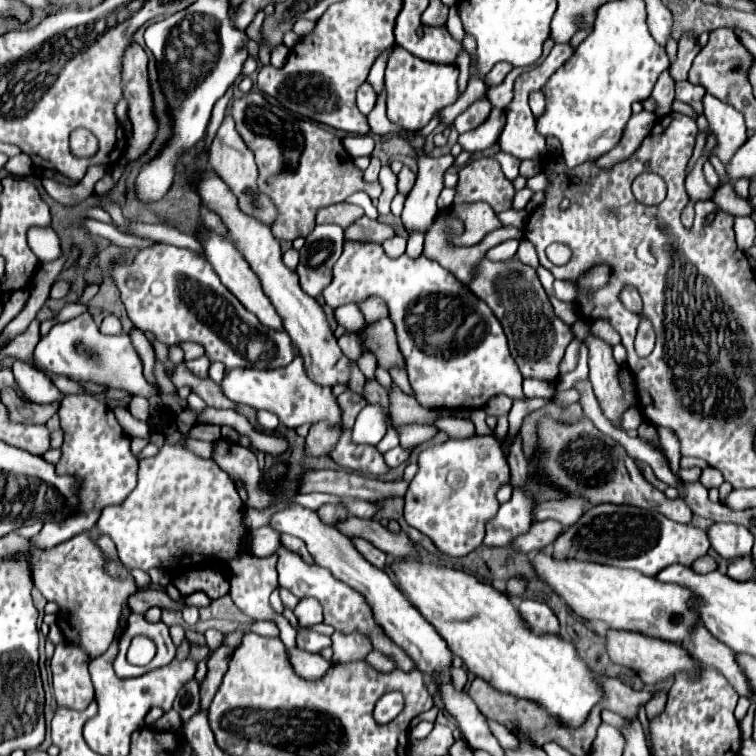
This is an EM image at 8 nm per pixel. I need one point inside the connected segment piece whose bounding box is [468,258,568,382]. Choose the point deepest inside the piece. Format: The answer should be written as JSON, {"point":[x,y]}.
{"point":[537,337]}

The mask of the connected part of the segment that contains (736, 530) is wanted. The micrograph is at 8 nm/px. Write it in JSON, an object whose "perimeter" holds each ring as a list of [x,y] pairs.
{"perimeter":[[[718,522],[718,524],[712,524],[706,530],[706,534],[708,534],[710,546],[722,558],[740,558],[740,556],[746,556],[752,552],[754,536],[744,526]]]}

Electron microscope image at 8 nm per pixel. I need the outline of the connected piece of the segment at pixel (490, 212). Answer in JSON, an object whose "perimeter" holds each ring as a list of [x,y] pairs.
{"perimeter":[[[484,202],[454,204],[450,212],[464,224],[462,234],[452,234],[452,238],[448,238],[448,242],[454,246],[474,246],[484,238],[484,234],[502,226],[494,210]]]}

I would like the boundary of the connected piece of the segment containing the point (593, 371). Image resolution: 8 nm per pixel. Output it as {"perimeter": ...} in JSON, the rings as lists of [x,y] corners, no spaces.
{"perimeter":[[[588,332],[582,340],[588,348],[588,366],[590,366],[590,382],[594,386],[594,394],[602,406],[602,412],[618,426],[618,418],[624,414],[628,406],[634,406],[636,398],[632,394],[624,394],[618,384],[620,366],[612,358],[612,346],[602,338]]]}

